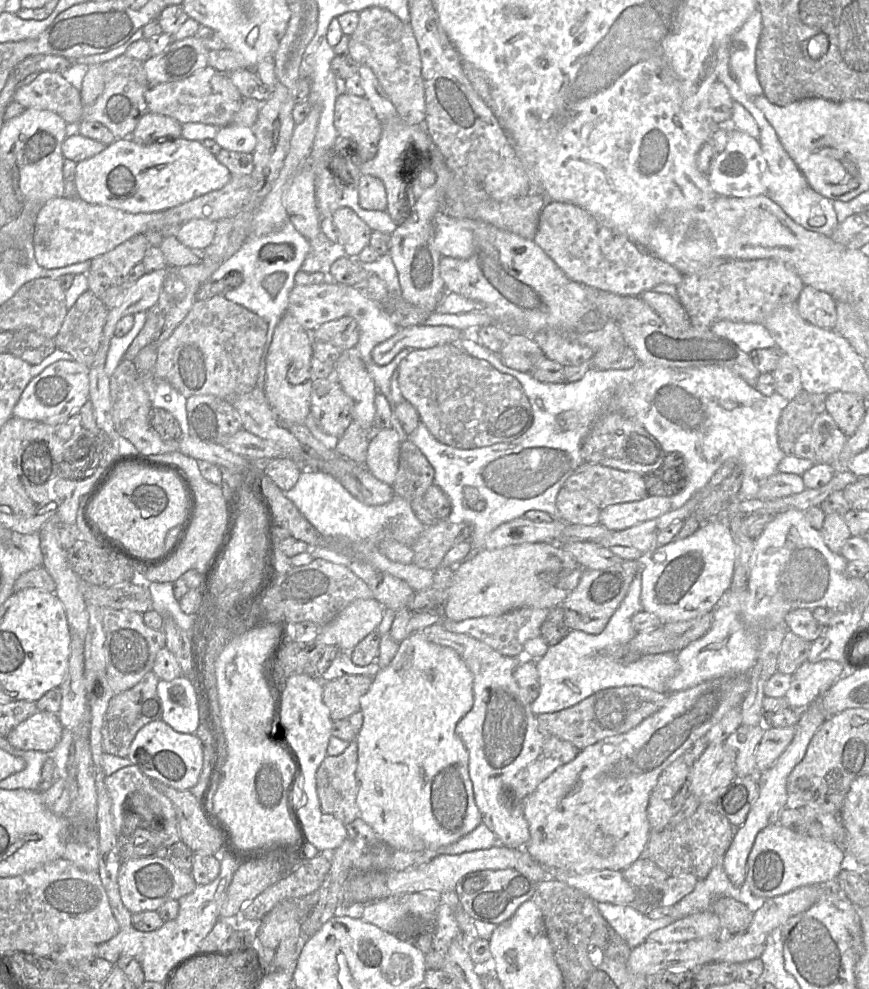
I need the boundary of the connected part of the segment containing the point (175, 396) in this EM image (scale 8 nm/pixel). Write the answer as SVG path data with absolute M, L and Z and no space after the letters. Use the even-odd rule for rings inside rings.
M158 382L151 395L152 407L169 411L178 421L183 437L189 437L185 397L167 382Z

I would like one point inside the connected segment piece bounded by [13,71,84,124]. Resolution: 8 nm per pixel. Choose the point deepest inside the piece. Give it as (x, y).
(49, 90)

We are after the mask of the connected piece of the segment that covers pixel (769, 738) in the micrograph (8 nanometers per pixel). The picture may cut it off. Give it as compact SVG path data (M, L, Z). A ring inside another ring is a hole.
M795 726L784 728L766 727L755 754L756 774L770 768L794 738Z

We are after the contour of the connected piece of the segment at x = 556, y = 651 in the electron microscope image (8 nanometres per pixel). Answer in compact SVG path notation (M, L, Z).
M639 570L625 598L601 633L593 635L580 630L570 630L559 643L549 647L545 655L536 660L539 695L530 705L535 716L569 708L590 695L611 687L642 686L658 693L666 693L667 682L679 670L676 653L646 654L627 664L619 662L619 659L611 654L617 647L627 645L637 634L631 619L643 610L640 596Z

